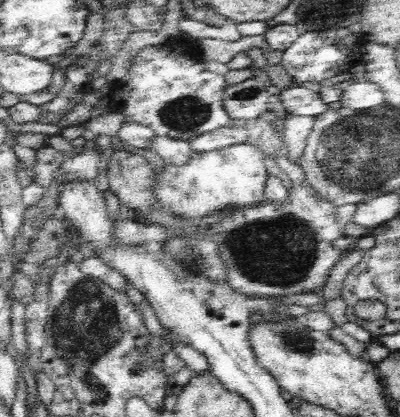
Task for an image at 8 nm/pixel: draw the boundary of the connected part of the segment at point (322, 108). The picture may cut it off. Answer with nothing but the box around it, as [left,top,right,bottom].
[280,83,329,117]

